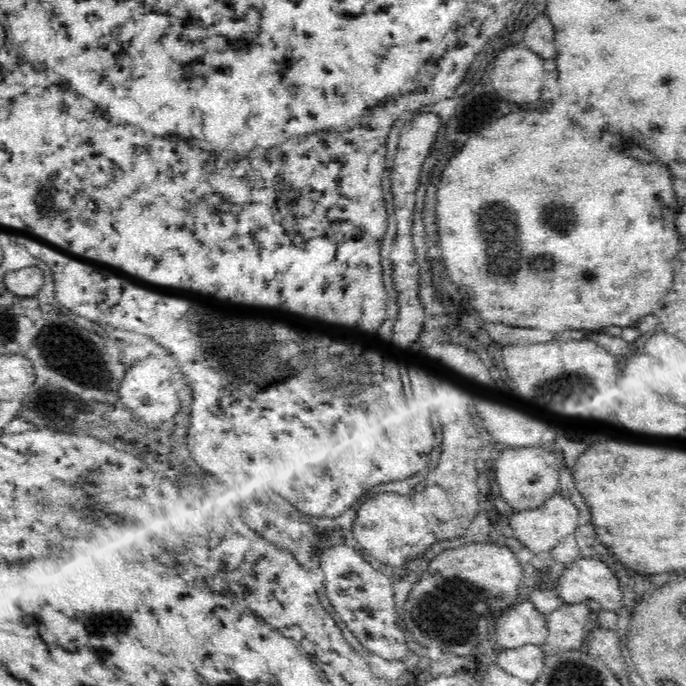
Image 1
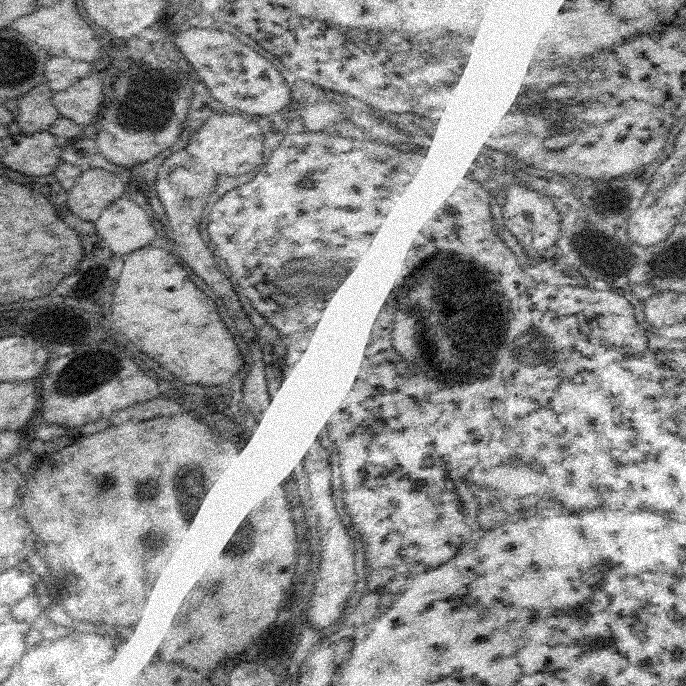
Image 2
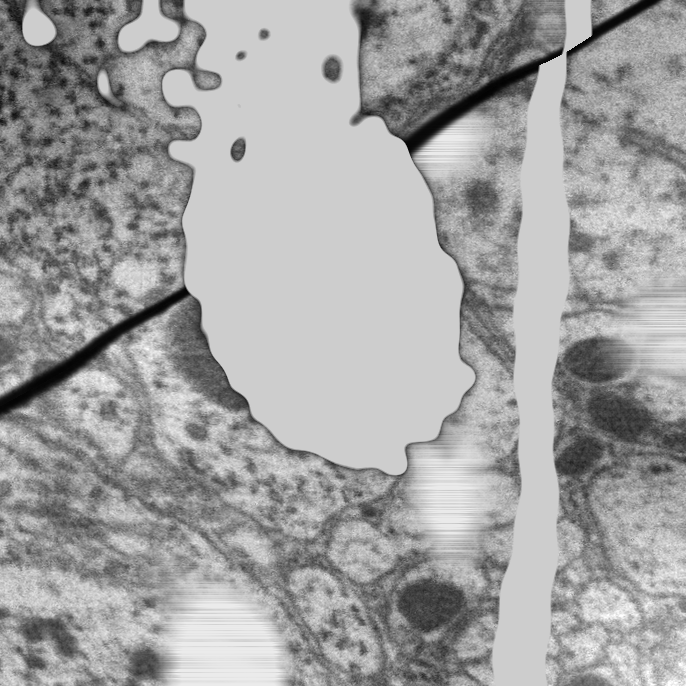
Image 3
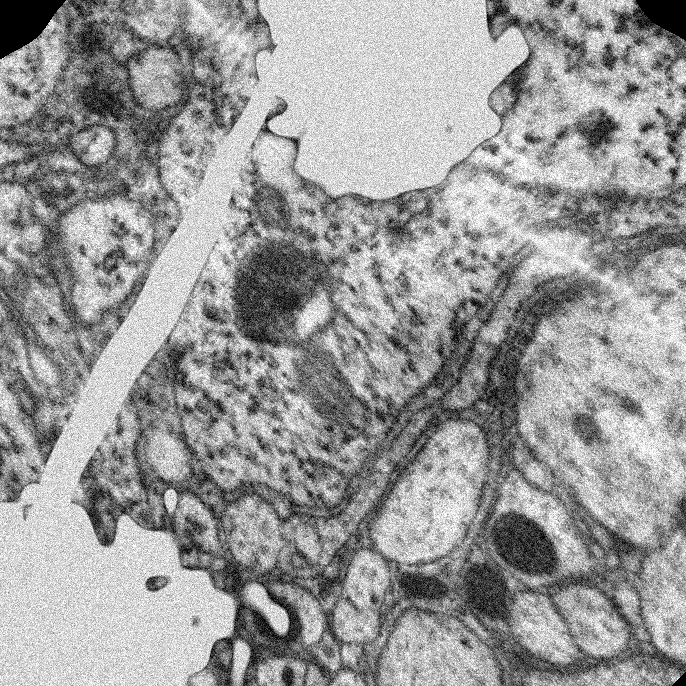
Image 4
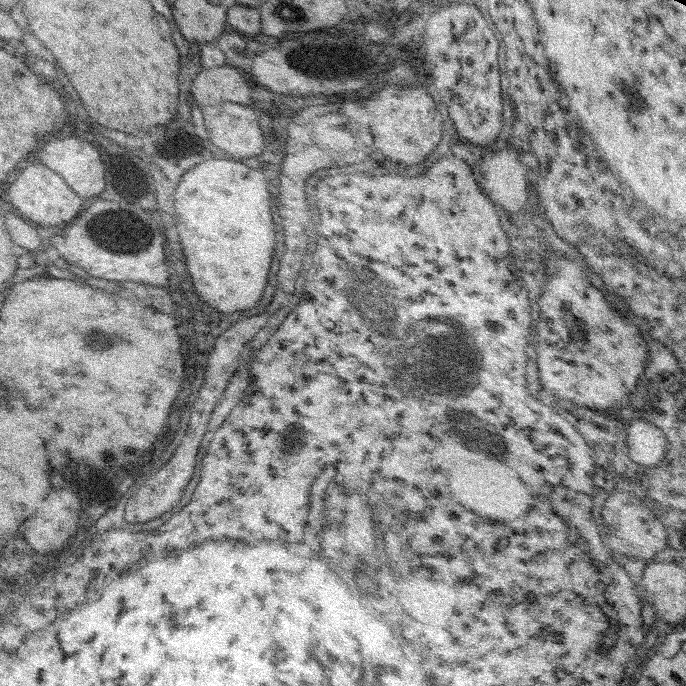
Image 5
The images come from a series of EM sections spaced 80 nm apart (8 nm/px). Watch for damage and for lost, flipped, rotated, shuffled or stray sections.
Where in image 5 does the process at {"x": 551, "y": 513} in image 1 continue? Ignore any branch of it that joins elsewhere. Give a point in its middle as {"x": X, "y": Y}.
{"x": 212, "y": 86}

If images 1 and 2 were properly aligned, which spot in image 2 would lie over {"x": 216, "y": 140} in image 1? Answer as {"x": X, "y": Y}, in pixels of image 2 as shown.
{"x": 546, "y": 520}

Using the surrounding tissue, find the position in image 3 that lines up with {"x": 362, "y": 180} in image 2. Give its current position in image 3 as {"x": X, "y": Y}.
{"x": 248, "y": 470}

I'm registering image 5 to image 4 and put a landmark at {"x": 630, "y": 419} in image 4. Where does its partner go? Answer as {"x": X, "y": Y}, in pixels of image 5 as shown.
{"x": 59, "y": 363}

